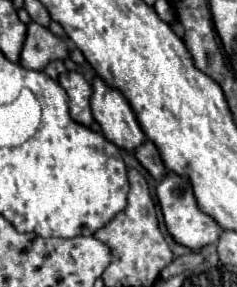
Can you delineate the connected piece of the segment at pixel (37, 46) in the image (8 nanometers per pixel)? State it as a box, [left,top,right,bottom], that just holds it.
[20,22,70,70]

